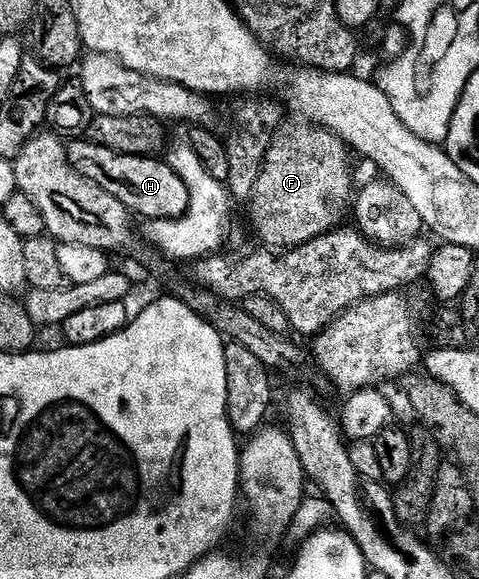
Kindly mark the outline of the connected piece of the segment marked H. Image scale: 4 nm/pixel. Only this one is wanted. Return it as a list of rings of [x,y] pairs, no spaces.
[[[75,139],[68,144],[67,156],[75,169],[87,179],[94,181],[104,191],[114,195],[134,214],[141,214],[149,221],[156,219],[179,219],[187,214],[191,204],[188,186],[180,175],[164,160],[154,156],[127,156],[117,154],[107,147],[88,139]]]

